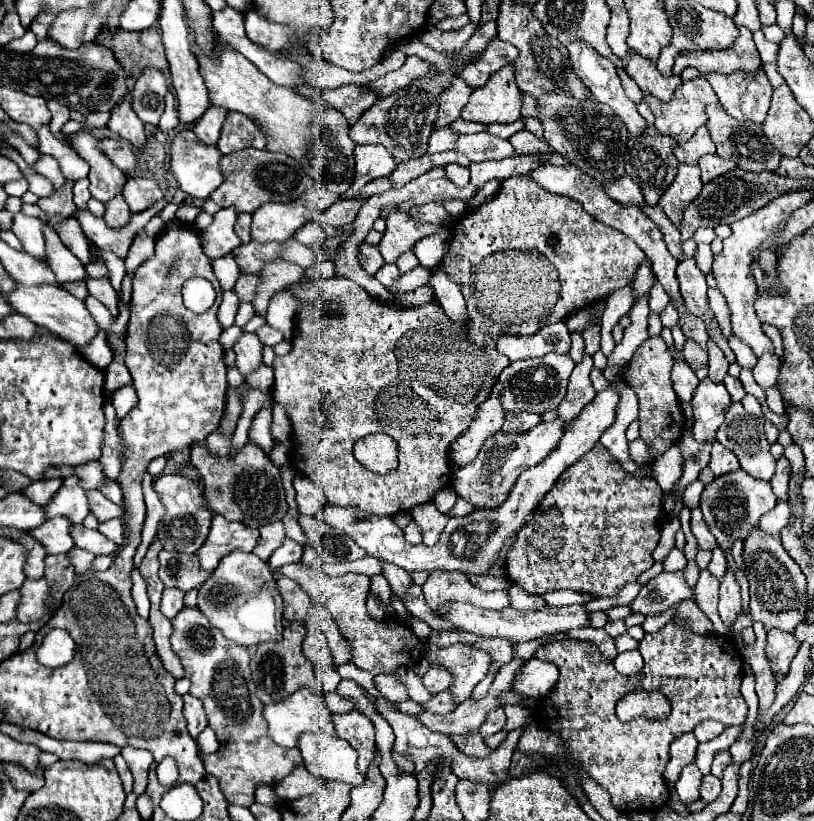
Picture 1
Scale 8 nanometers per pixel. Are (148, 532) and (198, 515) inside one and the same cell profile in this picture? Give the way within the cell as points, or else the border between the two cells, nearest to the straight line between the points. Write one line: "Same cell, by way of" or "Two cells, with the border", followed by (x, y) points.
Two cells, with the border (155, 478), (154, 490), (156, 490), (156, 492), (160, 495), (160, 502), (162, 502), (165, 510), (162, 519), (160, 520), (155, 539)

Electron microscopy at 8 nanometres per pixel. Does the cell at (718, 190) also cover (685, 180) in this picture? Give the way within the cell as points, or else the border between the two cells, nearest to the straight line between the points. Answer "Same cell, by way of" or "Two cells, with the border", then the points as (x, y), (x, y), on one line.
Two cells, with the border (679, 227), (686, 208), (700, 196), (703, 185)

